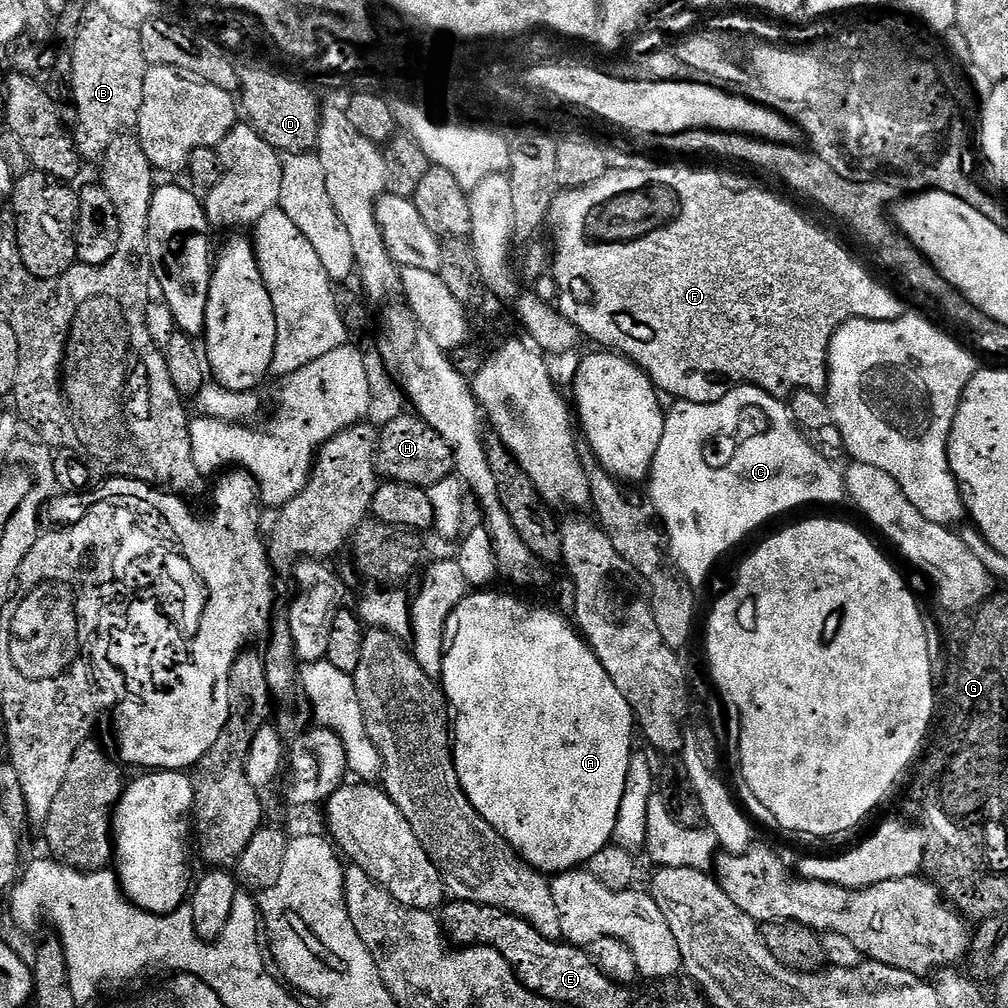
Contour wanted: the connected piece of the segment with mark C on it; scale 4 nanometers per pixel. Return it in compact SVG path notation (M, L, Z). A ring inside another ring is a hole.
M737 384L718 402L699 404L689 400L676 400L673 408L667 409L662 430L662 442L658 442L658 454L654 454L652 470L648 474L646 487L652 495L651 507L662 525L670 559L679 575L689 584L699 586L708 580L712 567L731 550L740 544L755 528L763 526L767 520L788 512L791 508L800 508L803 504L840 504L846 500L844 478L841 469L833 461L822 458L810 442L792 422L789 409L783 399L763 392L753 384ZM747 408L757 408L765 412L776 425L744 440L736 448L736 453L721 468L715 468L704 457L704 447L723 430L739 418L740 412Z

